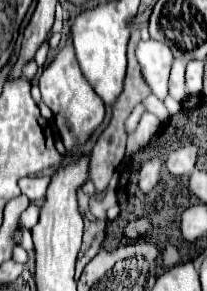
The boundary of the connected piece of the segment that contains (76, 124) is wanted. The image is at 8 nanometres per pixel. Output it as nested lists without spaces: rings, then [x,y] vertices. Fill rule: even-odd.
[[[67,36],[65,44],[59,48],[55,58],[43,68],[39,76],[39,88],[43,102],[52,110],[55,126],[65,148],[67,150],[81,148],[89,140],[91,132],[103,122],[105,106],[101,96],[89,86],[87,78],[79,68],[71,36]]]

